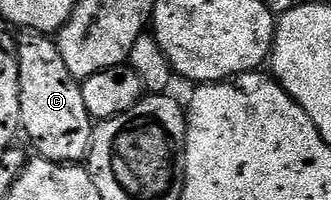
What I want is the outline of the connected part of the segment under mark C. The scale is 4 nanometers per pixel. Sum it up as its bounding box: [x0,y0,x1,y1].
[16,30,94,164]

